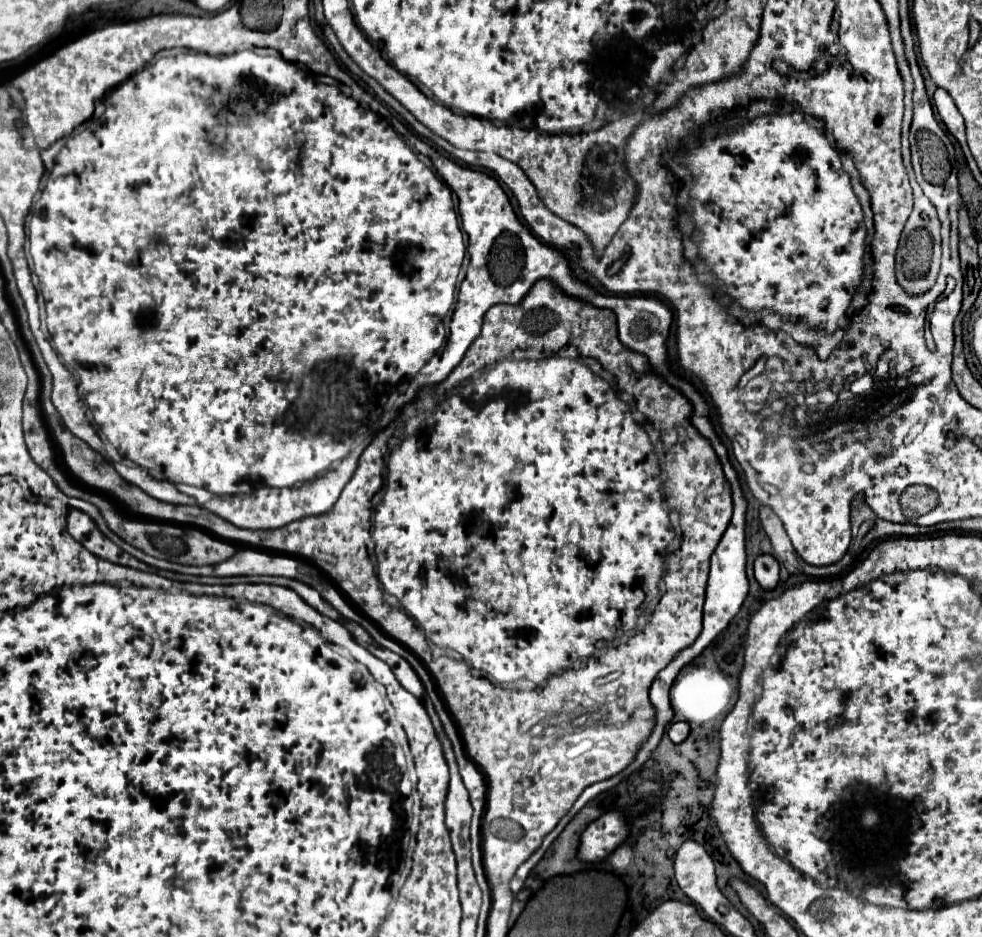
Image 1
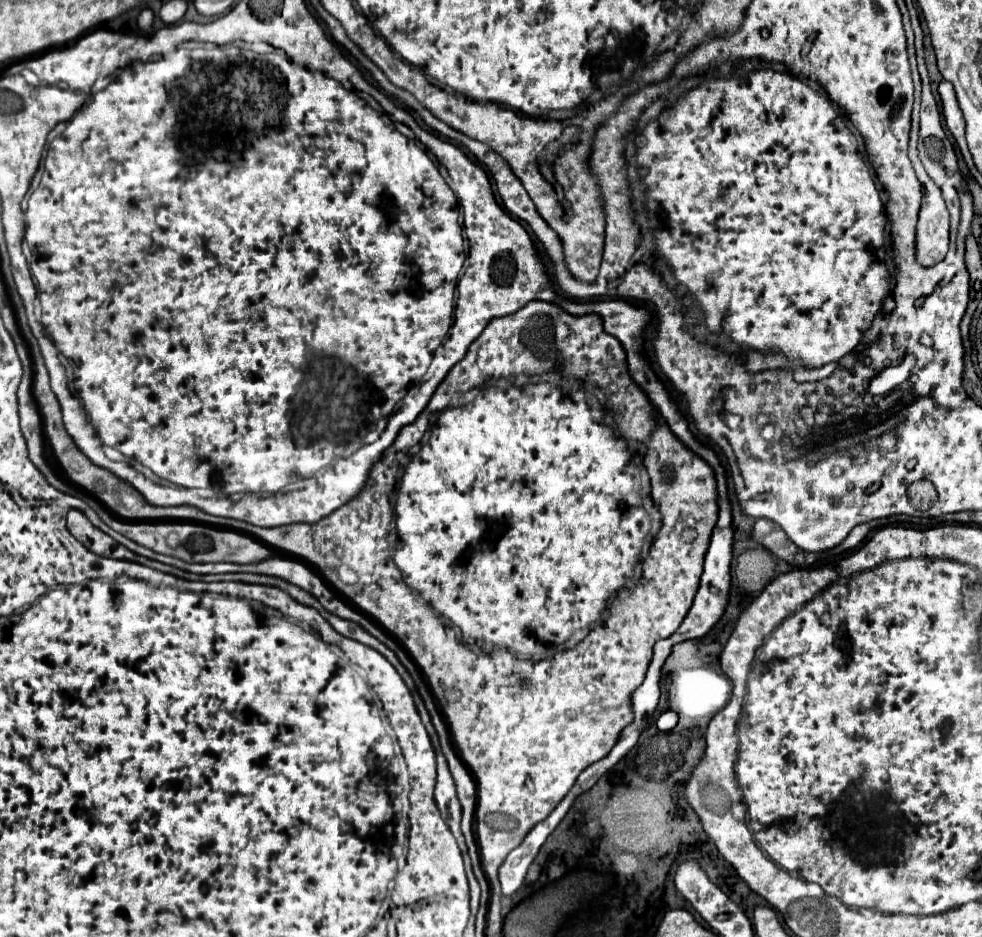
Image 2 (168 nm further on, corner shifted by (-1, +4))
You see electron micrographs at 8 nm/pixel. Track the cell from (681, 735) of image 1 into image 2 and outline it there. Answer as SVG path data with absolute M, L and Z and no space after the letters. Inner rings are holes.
M667 710L667 712L663 712L659 718L657 718L657 728L659 730L671 730L671 728L675 728L675 724L677 724L677 714L673 712L673 710Z

